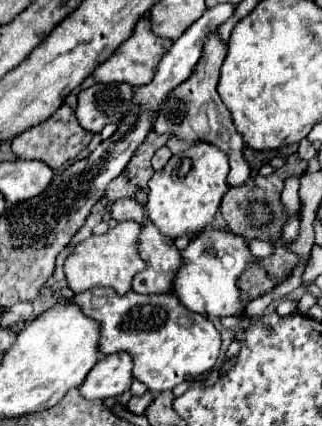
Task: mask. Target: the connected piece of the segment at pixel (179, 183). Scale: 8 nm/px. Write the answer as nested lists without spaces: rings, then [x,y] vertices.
[[[197,143],[187,151],[173,155],[169,163],[155,171],[149,181],[149,201],[145,205],[149,219],[165,237],[195,237],[213,223],[221,199],[227,191],[227,175],[227,155],[209,143]]]

